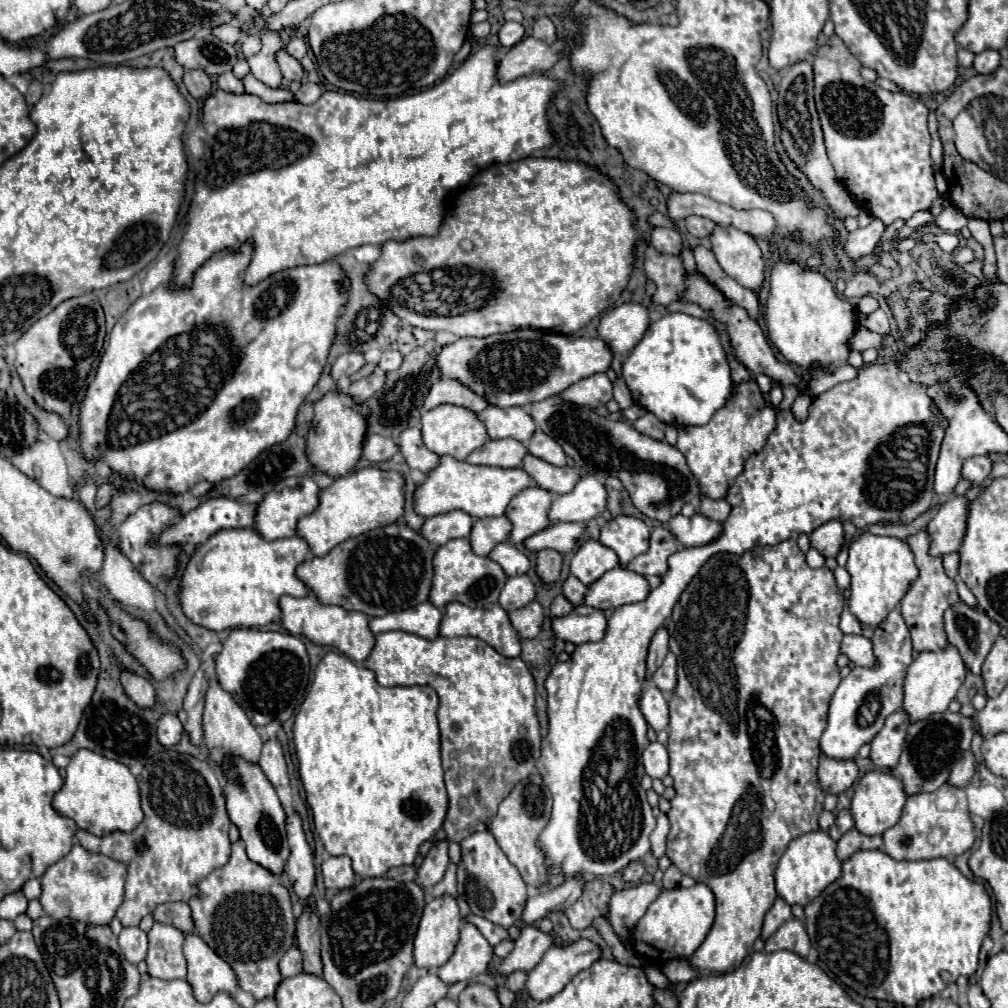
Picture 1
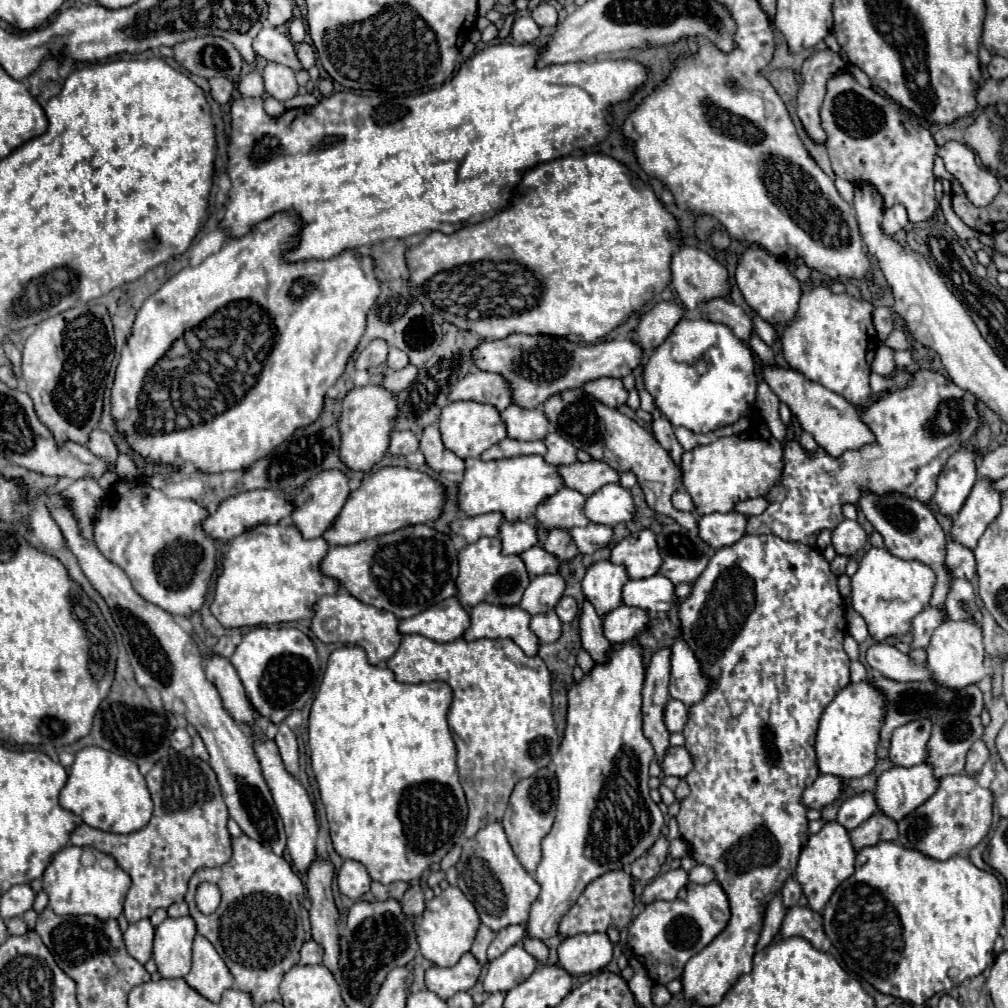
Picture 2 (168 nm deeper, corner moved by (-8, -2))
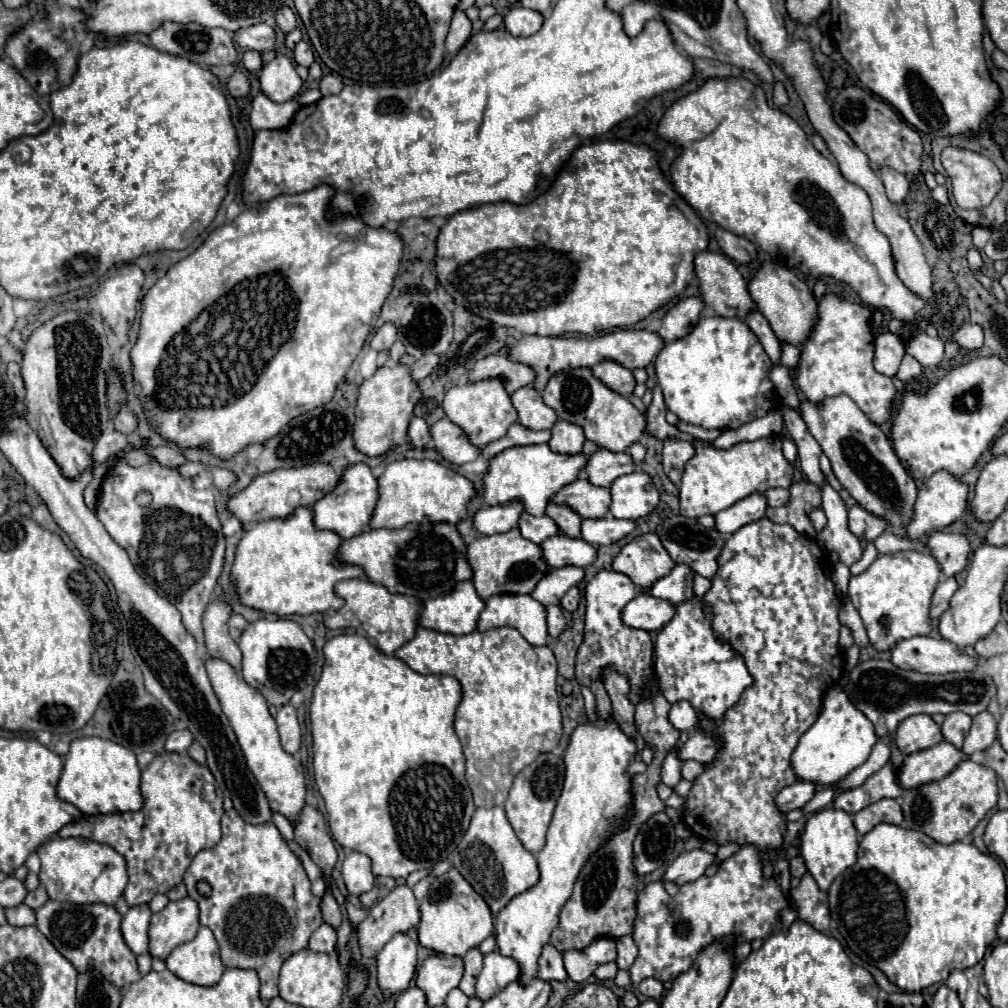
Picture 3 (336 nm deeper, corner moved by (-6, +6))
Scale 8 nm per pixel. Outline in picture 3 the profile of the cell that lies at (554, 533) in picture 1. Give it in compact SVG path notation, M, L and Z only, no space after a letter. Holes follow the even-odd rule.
M604 516L598 520L582 520L582 538L592 546L618 542L632 530L634 530L632 520L618 520L612 516Z

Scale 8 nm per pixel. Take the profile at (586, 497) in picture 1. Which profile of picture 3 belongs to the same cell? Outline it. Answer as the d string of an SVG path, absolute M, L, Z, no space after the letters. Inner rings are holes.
M644 472L620 476L610 484L610 494L610 514L614 518L638 520L642 516L648 516L658 504L658 492L650 476Z

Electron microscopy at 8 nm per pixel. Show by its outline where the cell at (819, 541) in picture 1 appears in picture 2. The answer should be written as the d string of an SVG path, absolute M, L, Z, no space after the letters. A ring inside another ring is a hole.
M844 520L840 526L832 532L832 544L838 554L852 556L860 548L864 548L868 542L868 534L856 520Z

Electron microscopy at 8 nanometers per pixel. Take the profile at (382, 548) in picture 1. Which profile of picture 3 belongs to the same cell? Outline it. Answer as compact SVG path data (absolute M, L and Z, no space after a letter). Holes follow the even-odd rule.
M406 524L398 530L364 530L358 536L342 540L336 550L340 564L360 566L366 578L374 584L384 586L392 594L412 596L416 600L430 600L442 596L444 588L450 592L454 584L470 580L472 570L466 562L466 544L454 524Z

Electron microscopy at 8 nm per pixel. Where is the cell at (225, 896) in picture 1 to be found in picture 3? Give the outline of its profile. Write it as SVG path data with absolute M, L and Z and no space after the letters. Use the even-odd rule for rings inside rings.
M234 810L226 812L222 818L222 840L210 848L202 850L194 856L190 868L184 874L184 884L188 888L188 896L200 906L200 924L208 926L220 946L222 964L226 968L244 968L256 970L260 976L260 998L262 1002L270 1002L278 996L278 972L286 958L306 948L310 934L322 924L320 916L320 898L312 896L310 880L300 864L300 860L292 854L292 850L282 840L278 828L274 824L250 826L246 824ZM208 880L212 884L212 896L202 898L196 892L196 882ZM262 902L266 904L266 920L264 920L264 944L266 950L284 950L284 952L262 952Z

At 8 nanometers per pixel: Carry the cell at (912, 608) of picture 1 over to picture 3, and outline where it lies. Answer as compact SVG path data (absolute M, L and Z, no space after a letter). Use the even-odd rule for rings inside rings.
M846 394L824 398L818 406L810 400L804 400L800 402L800 414L810 434L816 438L822 452L828 456L832 472L840 480L840 484L852 494L852 498L862 508L886 520L888 530L894 536L904 538L908 534L908 524L914 518L918 488L912 476L896 458L892 444L880 430L880 426L868 420L868 416Z

